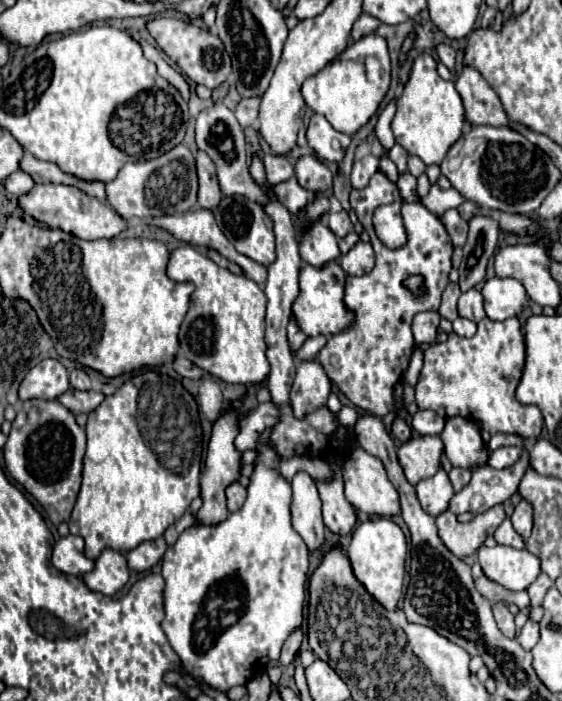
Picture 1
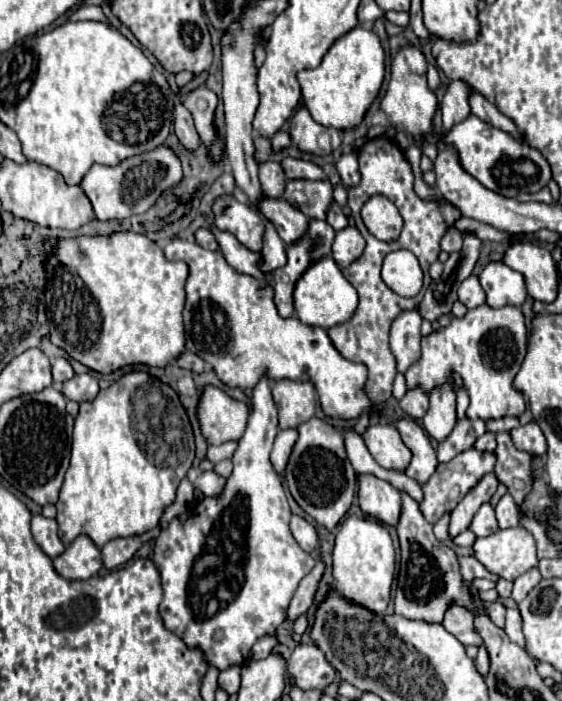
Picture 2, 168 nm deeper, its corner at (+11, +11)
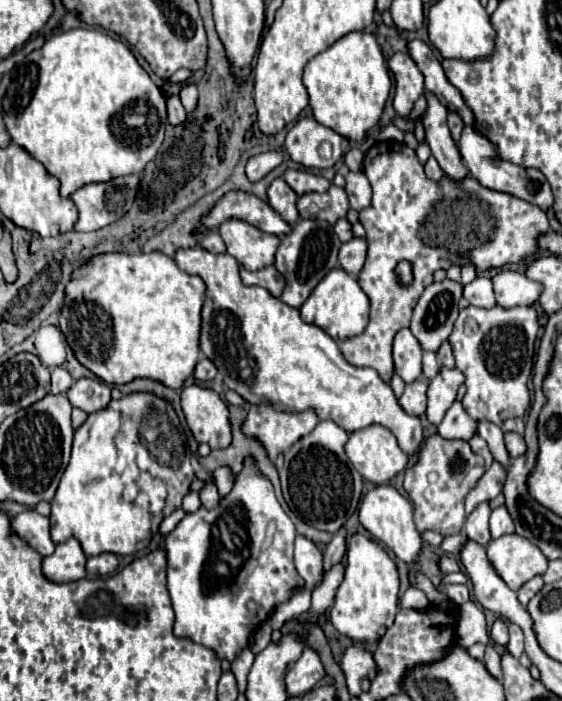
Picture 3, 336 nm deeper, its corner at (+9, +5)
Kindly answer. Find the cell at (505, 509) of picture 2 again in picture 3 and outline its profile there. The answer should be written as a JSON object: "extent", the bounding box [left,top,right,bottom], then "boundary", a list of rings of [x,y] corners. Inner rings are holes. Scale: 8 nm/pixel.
{"extent":[489,506,515,538],"boundary":[[[499,506],[493,510],[491,520],[489,520],[489,530],[491,530],[491,538],[499,538],[503,534],[515,532],[515,524],[507,512],[507,506]]]}

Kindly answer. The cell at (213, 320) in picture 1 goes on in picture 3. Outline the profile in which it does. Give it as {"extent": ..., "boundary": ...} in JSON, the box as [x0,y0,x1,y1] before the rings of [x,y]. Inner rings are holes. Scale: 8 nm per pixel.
{"extent":[175,246,423,456],"boundary":[[[201,246],[179,248],[175,254],[177,266],[187,274],[197,274],[205,282],[205,302],[201,310],[201,352],[215,362],[217,370],[223,374],[223,382],[229,390],[235,390],[249,404],[271,404],[275,410],[283,412],[303,412],[315,408],[319,420],[333,420],[339,428],[355,432],[373,424],[389,428],[399,448],[413,456],[423,446],[423,426],[417,416],[409,416],[393,396],[389,384],[385,384],[373,368],[357,368],[349,364],[337,342],[313,324],[305,324],[299,310],[289,308],[279,298],[271,296],[261,286],[245,286],[239,276],[239,262],[229,254],[211,254]]]}

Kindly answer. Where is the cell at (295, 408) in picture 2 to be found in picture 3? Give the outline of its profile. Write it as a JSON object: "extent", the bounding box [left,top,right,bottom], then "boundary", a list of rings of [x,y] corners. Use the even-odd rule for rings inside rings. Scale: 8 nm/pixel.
{"extent":[243,404,319,460],"boundary":[[[257,404],[251,406],[243,424],[243,432],[251,438],[259,438],[267,448],[269,458],[275,460],[279,452],[289,450],[299,438],[309,434],[317,422],[319,418],[315,410],[291,414],[277,412],[269,404]]]}

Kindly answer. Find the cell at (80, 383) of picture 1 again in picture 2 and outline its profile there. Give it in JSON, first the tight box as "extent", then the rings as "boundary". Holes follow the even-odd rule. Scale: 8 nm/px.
{"extent":[53,358,75,384],"boundary":[[[57,358],[57,360],[53,362],[53,382],[61,384],[61,382],[73,378],[73,376],[75,376],[75,372],[73,372],[71,364],[69,364],[65,358]]]}

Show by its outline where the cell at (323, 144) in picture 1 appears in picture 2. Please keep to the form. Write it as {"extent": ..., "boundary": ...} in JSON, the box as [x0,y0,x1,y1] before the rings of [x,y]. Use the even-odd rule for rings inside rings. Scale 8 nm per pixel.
{"extent":[289,106,341,154],"boundary":[[[301,106],[295,116],[291,118],[291,128],[289,128],[289,136],[291,140],[297,144],[297,148],[301,152],[309,152],[309,154],[321,154],[319,146],[317,146],[317,136],[321,132],[329,132],[333,136],[333,148],[337,148],[341,144],[341,136],[339,130],[335,128],[325,128],[323,124],[315,122],[309,114],[309,110],[305,106]]]}

